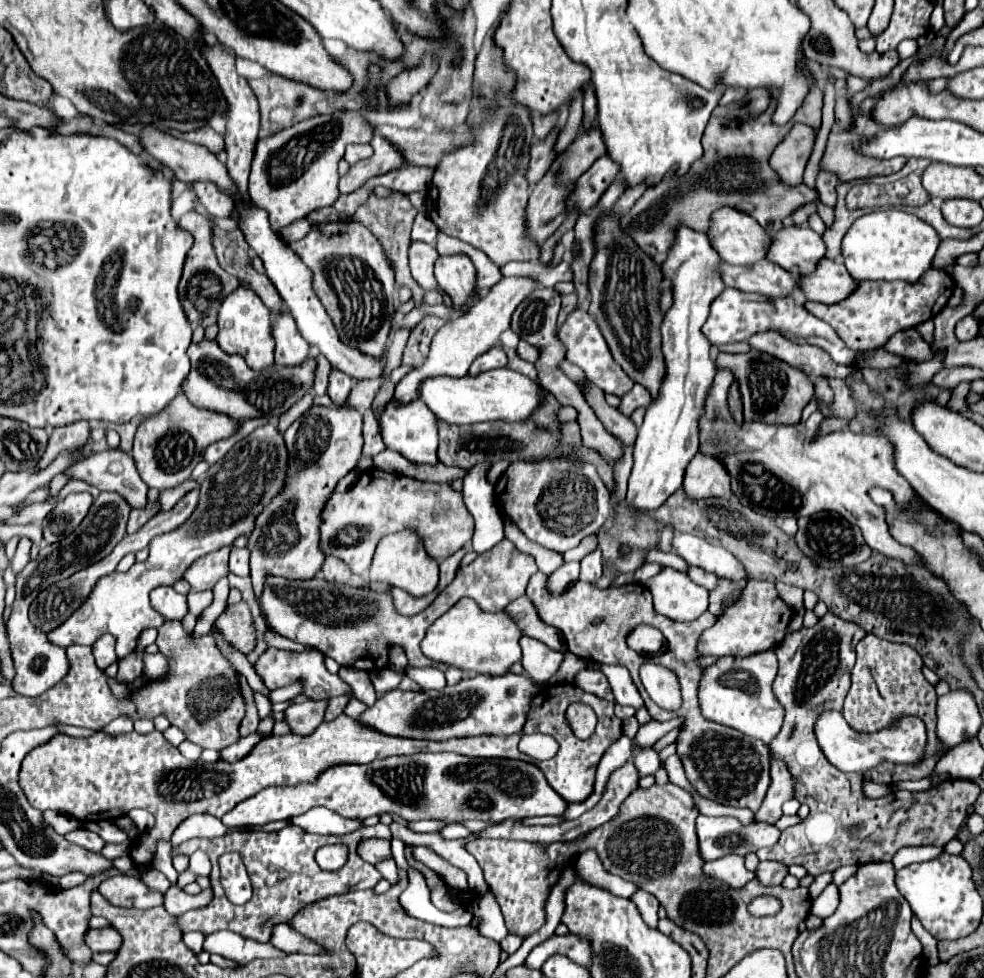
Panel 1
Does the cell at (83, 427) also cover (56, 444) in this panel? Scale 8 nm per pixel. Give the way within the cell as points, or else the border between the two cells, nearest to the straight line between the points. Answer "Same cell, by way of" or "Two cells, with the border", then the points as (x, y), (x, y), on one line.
Same cell, by way of (71, 440)

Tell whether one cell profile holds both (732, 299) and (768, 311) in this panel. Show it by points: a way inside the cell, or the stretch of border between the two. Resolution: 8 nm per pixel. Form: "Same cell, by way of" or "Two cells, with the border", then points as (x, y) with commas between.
Same cell, by way of (745, 307), (768, 310)

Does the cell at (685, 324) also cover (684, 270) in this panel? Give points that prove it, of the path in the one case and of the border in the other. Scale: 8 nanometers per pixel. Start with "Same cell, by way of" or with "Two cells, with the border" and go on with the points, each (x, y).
Same cell, by way of (681, 297)

